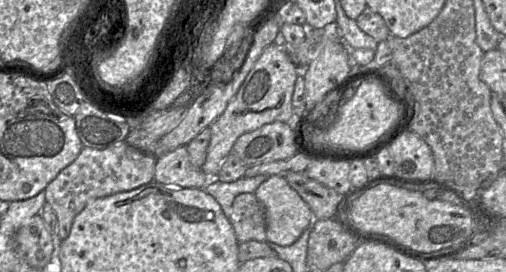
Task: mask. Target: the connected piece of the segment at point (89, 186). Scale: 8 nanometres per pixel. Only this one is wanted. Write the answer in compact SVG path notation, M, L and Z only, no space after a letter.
M125 140L105 149L83 147L75 161L62 169L44 190L46 203L57 216L57 240L63 241L68 237L74 218L88 203L151 182L154 179L156 160L152 154L136 149Z

